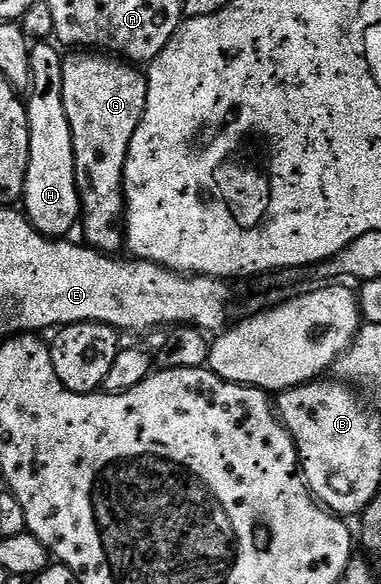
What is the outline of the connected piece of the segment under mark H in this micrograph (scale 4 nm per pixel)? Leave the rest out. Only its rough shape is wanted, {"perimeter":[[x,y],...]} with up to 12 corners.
{"perimeter":[[40,40],[26,91],[22,210],[47,238],[81,221],[65,55]]}

